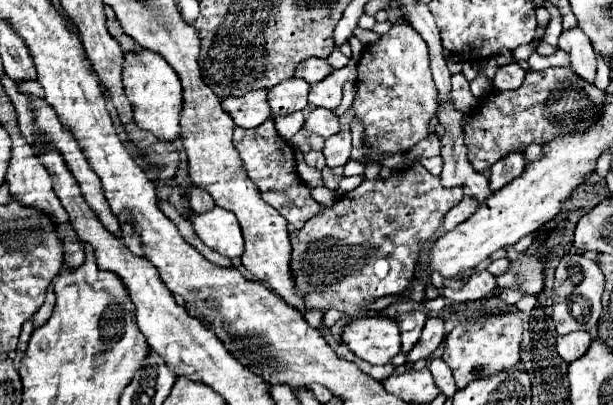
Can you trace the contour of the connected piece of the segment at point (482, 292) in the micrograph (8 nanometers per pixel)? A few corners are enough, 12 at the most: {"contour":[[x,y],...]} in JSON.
{"contour":[[487,270],[471,274],[461,290],[444,286],[439,273],[433,285],[455,304],[491,298],[495,276]]}

